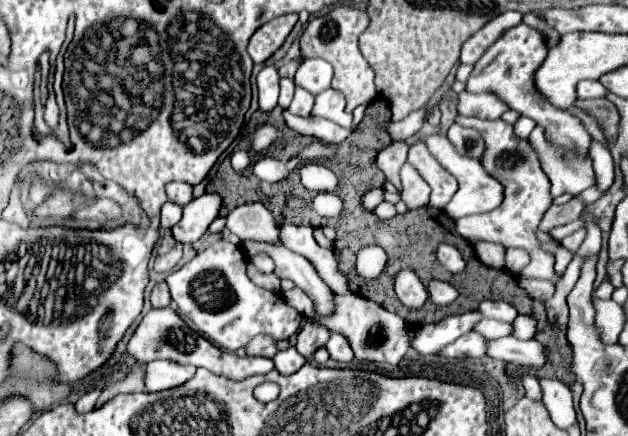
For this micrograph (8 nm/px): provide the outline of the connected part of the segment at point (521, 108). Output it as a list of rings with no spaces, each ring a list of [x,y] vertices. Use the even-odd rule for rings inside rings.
[[[520,23],[512,29],[508,29],[474,65],[474,71],[466,83],[468,93],[494,93],[500,101],[504,101],[510,109],[518,111],[520,115],[526,115],[534,119],[540,127],[544,127],[546,139],[558,147],[568,151],[570,155],[588,155],[592,137],[586,133],[584,125],[578,117],[574,117],[568,111],[560,111],[552,107],[542,95],[536,95],[536,87],[532,87],[532,75],[536,67],[546,59],[548,53],[548,39],[542,31]]]

